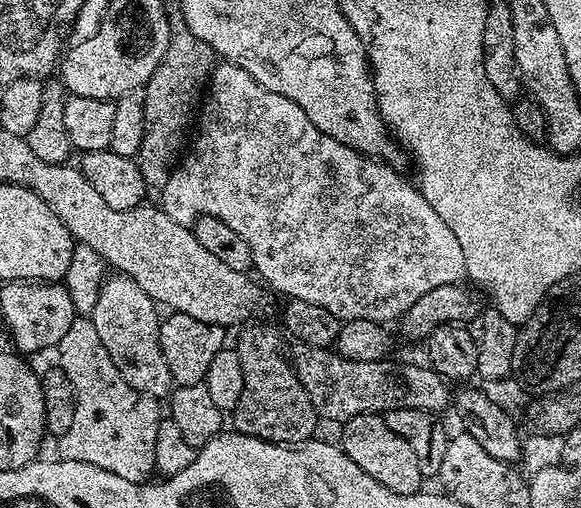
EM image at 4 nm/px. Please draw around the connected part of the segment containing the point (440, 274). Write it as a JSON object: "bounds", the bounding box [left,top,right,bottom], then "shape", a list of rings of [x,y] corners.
{"bounds":[161,61,467,324],"shape":[[[226,61],[220,62],[211,73],[211,81],[207,84],[205,98],[201,103],[201,114],[197,119],[197,131],[199,136],[190,144],[189,150],[182,156],[181,162],[176,166],[174,173],[169,177],[169,185],[165,185],[161,196],[161,206],[163,212],[173,221],[181,225],[191,227],[199,220],[200,215],[217,217],[225,221],[245,241],[249,241],[249,249],[253,249],[253,259],[255,261],[254,270],[259,271],[258,278],[272,292],[287,295],[288,300],[300,299],[309,305],[321,305],[321,309],[329,309],[333,317],[337,317],[343,323],[351,321],[373,321],[380,324],[390,324],[390,319],[398,320],[413,305],[413,301],[425,297],[429,289],[437,289],[437,285],[449,285],[450,283],[463,283],[467,266],[465,265],[465,253],[461,253],[461,244],[457,237],[453,237],[453,229],[437,217],[437,212],[433,210],[433,205],[425,201],[425,197],[419,192],[418,186],[414,182],[406,183],[397,172],[394,166],[386,162],[372,159],[370,155],[364,155],[362,151],[354,151],[349,145],[341,145],[341,141],[333,141],[289,97],[281,97],[281,93],[273,93],[273,89],[265,89],[245,69],[241,69],[236,63]]]}

